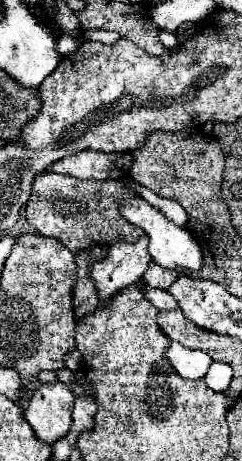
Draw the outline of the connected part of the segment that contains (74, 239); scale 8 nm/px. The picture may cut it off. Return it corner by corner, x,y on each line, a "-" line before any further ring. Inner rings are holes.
42,172
32,182
32,194
26,202
26,220
42,236
58,238
74,254
88,244
114,244
120,240
134,242
144,232
138,232
134,224
126,224
126,220
118,216
118,200
122,196
134,196
134,190
126,188
120,180
98,182

